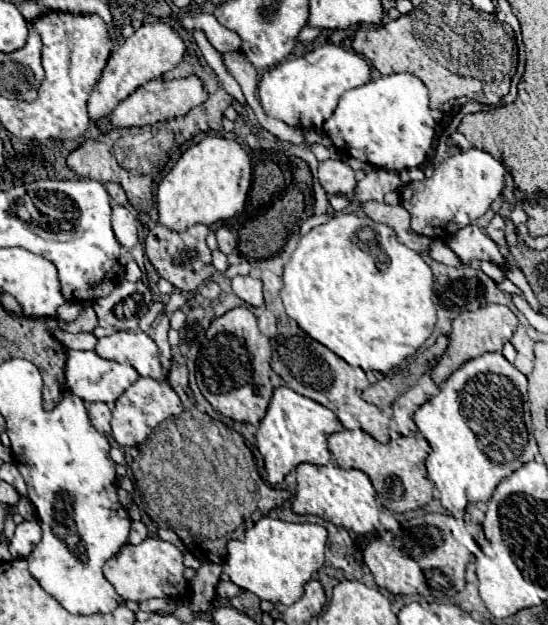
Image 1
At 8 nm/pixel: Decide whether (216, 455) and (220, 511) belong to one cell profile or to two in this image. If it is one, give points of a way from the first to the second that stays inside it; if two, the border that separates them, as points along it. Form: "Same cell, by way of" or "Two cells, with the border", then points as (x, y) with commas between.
Same cell, by way of (226, 482)

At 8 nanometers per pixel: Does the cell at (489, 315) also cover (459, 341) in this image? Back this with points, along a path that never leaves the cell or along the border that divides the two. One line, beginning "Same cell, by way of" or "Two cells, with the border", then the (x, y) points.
Same cell, by way of (472, 326)

